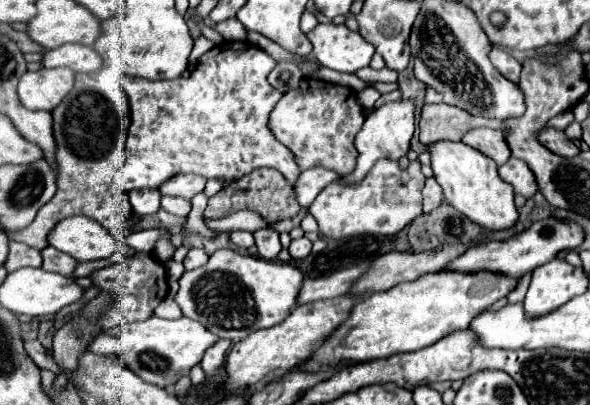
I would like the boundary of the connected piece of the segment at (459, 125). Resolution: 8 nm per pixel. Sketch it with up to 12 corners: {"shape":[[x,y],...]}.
{"shape":[[449,104],[421,108],[419,140],[461,140],[475,126],[501,128]]}

